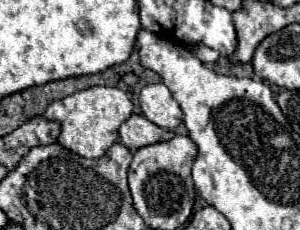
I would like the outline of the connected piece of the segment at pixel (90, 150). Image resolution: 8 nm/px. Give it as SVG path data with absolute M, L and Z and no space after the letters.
M89 87L73 95L67 95L65 99L53 101L47 107L45 117L61 123L59 143L63 147L75 151L77 155L99 159L107 153L107 149L113 143L119 141L119 125L131 115L131 111L133 111L133 103L125 91L117 87Z

